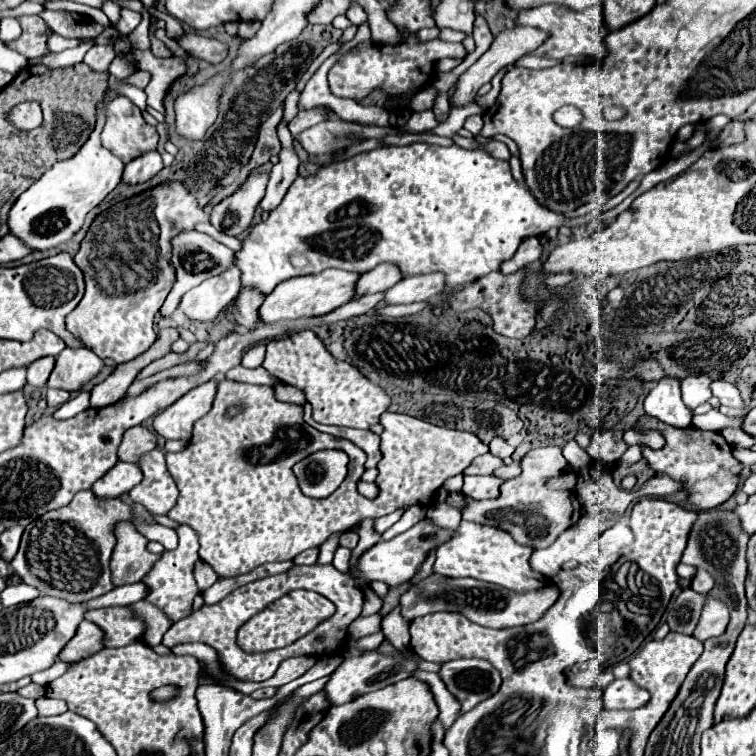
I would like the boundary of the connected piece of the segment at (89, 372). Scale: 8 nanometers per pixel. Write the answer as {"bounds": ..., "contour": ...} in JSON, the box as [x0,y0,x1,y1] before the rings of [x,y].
{"bounds":[48,348,104,392],"contour":[[[64,348],[56,358],[56,366],[48,378],[48,388],[64,388],[68,392],[80,392],[92,378],[104,368],[100,360],[88,348]]]}

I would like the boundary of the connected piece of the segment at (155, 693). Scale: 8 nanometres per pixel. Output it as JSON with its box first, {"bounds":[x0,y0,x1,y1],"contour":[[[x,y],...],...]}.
{"bounds":[150,686,180,702],"contour":[[[162,686],[162,688],[152,690],[152,692],[150,692],[150,698],[152,698],[154,702],[168,702],[168,700],[176,698],[178,692],[180,692],[178,686]]]}

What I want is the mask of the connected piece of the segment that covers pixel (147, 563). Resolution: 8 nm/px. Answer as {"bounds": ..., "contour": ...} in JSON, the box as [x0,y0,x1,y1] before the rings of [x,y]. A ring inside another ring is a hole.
{"bounds":[110,522,156,586],"contour":[[[130,522],[116,524],[116,546],[110,560],[114,586],[140,582],[156,558],[146,550],[144,536]]]}

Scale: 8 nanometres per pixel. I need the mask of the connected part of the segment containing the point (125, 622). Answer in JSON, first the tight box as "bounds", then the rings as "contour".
{"bounds":[86,608,144,648],"contour":[[[100,608],[100,610],[90,610],[86,612],[86,620],[94,622],[100,626],[100,630],[104,632],[104,648],[120,648],[126,646],[130,642],[136,642],[142,638],[144,626],[140,624],[140,620],[128,610],[128,608]]]}

